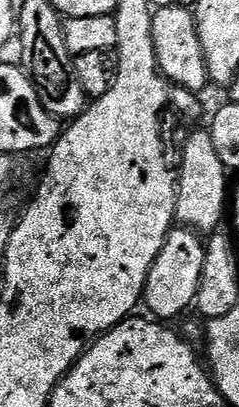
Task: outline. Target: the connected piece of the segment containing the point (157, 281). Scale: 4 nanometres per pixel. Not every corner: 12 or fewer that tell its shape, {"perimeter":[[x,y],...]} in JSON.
{"perimeter":[[172,227],[143,287],[152,317],[194,305],[207,246]]}

